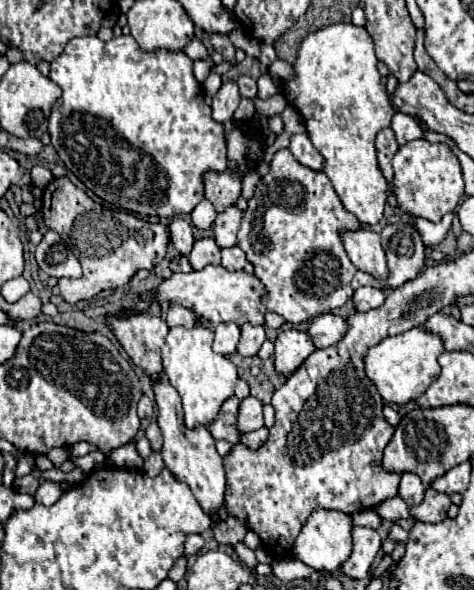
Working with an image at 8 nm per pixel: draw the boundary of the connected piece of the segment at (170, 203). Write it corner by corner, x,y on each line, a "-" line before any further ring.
83,36
83,38
73,38
65,46
63,54
51,62
51,72
49,78
63,90
61,98
57,100
57,106
53,106
51,118
49,118
49,136
51,144
57,150
59,158
65,162
65,166
99,198
105,202
111,202
115,206
121,206
129,212
143,214
143,216
159,216
159,218
173,218
179,214
189,214
203,198
205,198
205,184
203,184
203,174
205,172
225,172
227,168
227,146
225,146
225,134
223,126
211,118
211,108
203,100
203,86
195,80
193,76
193,60
187,58
183,52
173,52
173,50
155,50
155,52
145,52
139,48
139,44
133,40
133,36
119,36
111,38
109,42
99,40
97,36

